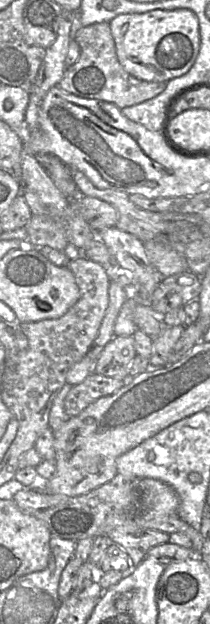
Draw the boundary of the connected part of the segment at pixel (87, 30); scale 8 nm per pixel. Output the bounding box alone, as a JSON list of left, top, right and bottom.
[58,22,166,109]

